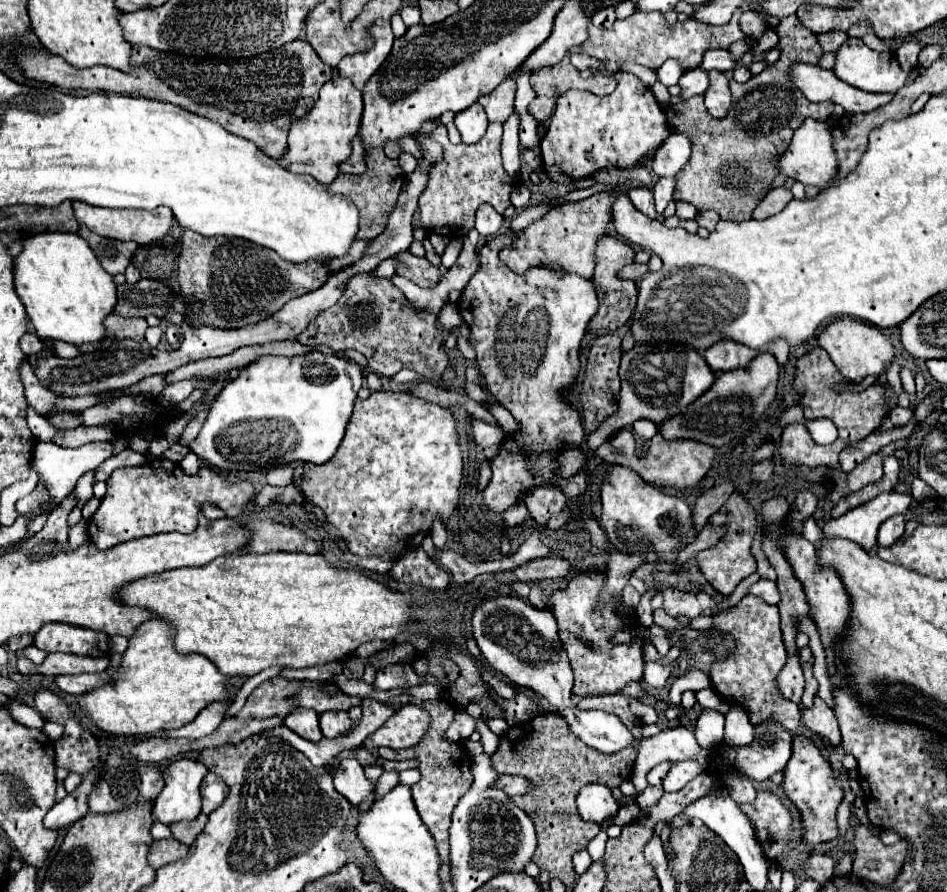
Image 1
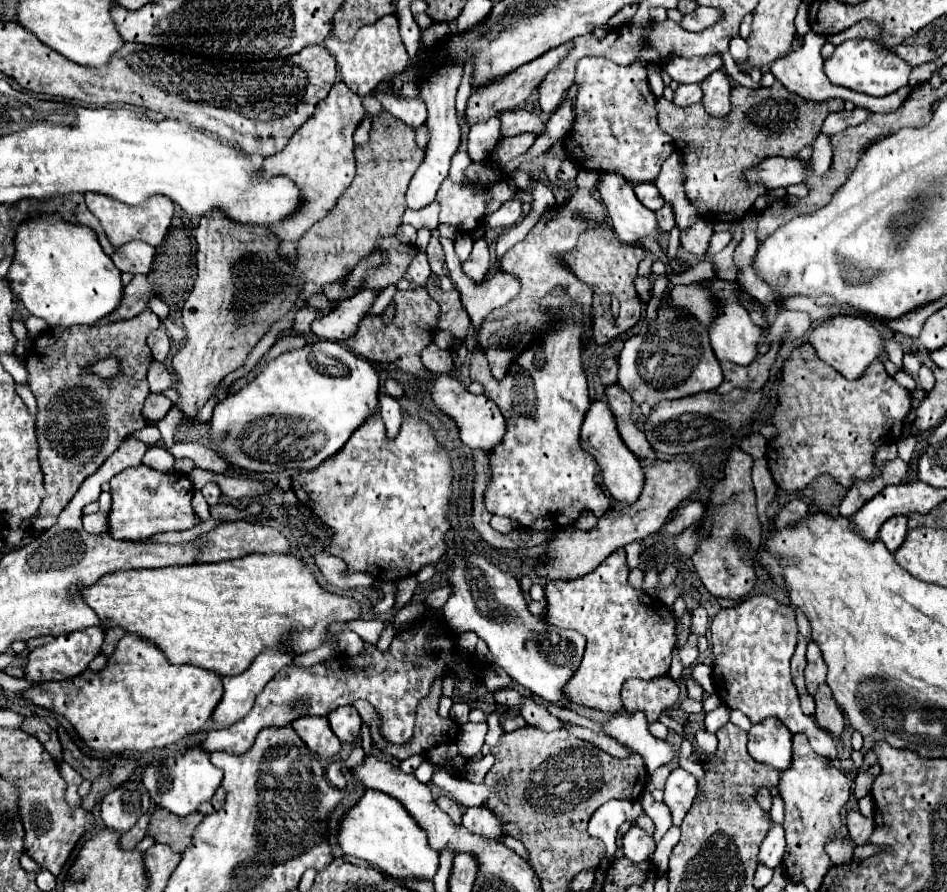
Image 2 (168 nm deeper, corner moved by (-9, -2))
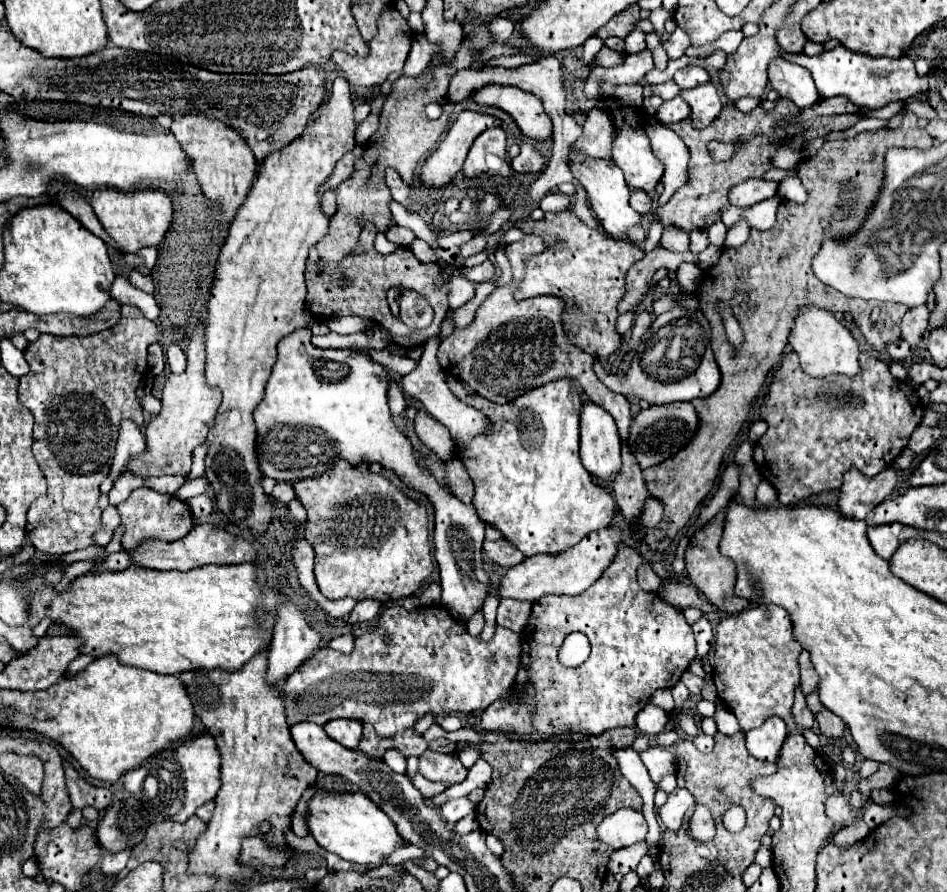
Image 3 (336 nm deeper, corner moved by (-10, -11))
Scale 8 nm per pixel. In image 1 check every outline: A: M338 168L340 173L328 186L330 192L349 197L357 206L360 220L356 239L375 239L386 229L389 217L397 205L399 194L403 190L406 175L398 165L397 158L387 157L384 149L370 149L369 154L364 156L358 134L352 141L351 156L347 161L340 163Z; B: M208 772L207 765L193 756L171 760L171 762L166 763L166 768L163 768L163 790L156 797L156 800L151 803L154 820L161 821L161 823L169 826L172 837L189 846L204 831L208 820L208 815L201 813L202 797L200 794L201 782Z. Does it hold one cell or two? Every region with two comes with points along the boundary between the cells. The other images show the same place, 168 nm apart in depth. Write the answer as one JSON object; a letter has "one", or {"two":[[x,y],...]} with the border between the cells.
{"A":{"two":[[365,156],[365,170],[361,174],[340,173]]},"B":{"two":[[200,812],[191,820],[181,820],[169,826]]}}

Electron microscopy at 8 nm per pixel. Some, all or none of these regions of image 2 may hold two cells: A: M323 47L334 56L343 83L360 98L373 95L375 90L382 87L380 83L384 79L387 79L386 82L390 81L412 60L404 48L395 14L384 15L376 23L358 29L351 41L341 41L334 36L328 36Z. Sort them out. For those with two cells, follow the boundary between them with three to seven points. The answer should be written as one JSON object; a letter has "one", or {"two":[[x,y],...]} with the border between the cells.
{"A":"one"}

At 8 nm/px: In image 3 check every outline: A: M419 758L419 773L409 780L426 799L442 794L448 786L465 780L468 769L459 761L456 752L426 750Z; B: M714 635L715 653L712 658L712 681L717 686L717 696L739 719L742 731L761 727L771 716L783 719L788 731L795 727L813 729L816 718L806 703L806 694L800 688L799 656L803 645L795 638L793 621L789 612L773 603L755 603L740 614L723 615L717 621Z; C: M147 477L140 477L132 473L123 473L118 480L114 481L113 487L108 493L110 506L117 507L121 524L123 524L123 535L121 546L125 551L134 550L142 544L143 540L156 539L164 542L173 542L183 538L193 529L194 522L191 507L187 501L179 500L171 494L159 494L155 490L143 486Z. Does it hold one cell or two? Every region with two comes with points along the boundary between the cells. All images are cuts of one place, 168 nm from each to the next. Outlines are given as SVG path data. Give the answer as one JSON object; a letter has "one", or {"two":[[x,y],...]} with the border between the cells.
{"A":{"two":[[418,773],[427,779],[441,781],[447,786]]},"B":{"two":[[799,685],[793,690],[793,703],[791,707],[794,721],[798,726]]},"C":{"two":[[143,486],[134,489],[115,506]]}}

